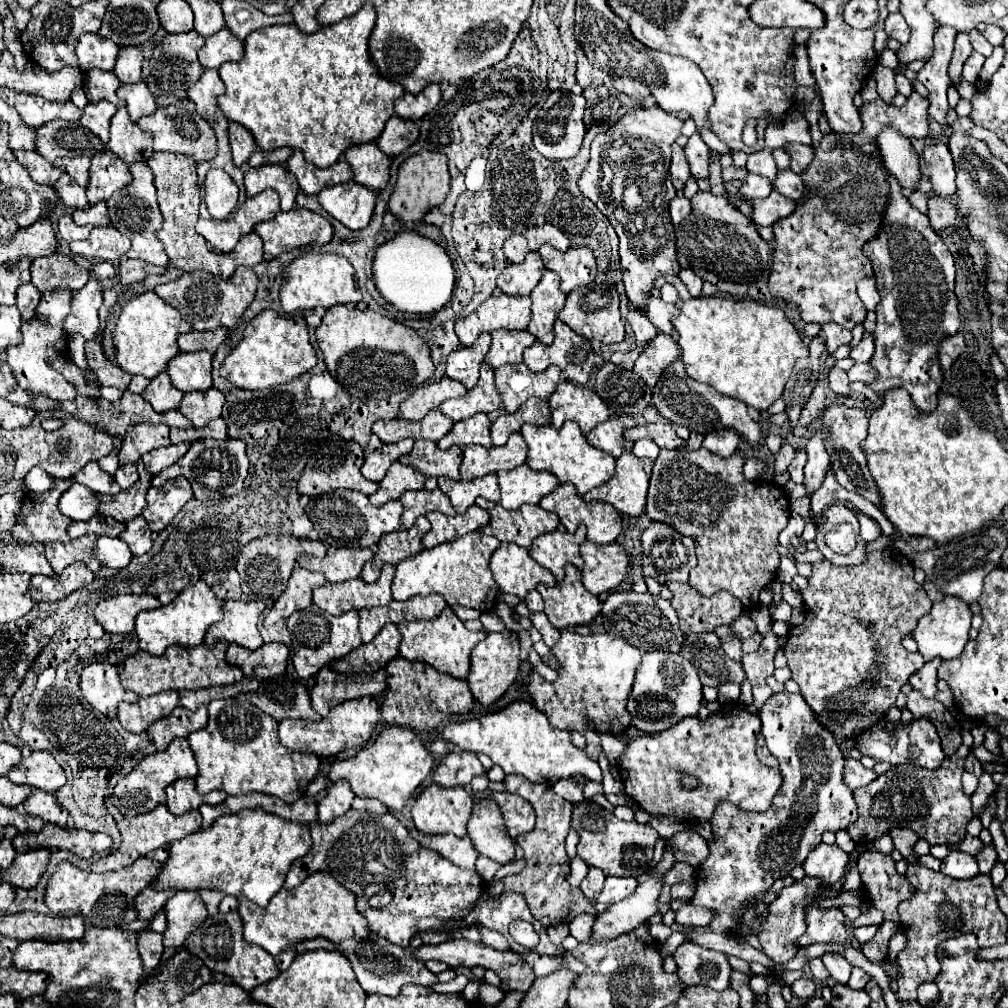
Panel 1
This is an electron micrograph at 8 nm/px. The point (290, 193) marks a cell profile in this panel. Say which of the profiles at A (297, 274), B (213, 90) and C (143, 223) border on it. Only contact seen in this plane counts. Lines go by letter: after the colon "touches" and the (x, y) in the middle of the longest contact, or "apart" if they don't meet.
A: apart
B: touches (243, 184)
C: apart

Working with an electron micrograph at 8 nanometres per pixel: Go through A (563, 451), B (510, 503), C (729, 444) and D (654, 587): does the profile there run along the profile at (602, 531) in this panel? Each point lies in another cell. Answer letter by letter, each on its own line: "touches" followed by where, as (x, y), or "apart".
A: touches (573, 485)
B: touches (547, 493)
C: apart
D: apart

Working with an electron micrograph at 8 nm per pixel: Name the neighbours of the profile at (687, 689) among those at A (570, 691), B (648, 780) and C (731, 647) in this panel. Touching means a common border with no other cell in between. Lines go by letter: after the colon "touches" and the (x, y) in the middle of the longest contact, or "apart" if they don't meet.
A: touches (631, 691)
B: touches (672, 725)
C: apart

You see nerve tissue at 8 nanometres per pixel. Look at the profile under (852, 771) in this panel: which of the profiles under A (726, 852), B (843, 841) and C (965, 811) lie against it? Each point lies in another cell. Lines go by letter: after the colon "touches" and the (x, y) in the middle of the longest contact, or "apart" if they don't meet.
A: touches (842, 777)
B: apart
C: touches (866, 785)

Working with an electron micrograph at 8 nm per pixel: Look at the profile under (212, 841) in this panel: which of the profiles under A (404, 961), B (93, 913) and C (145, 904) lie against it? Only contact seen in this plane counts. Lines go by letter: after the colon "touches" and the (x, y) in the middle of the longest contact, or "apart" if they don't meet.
A: touches (256, 903)
B: touches (159, 870)
C: touches (162, 888)

